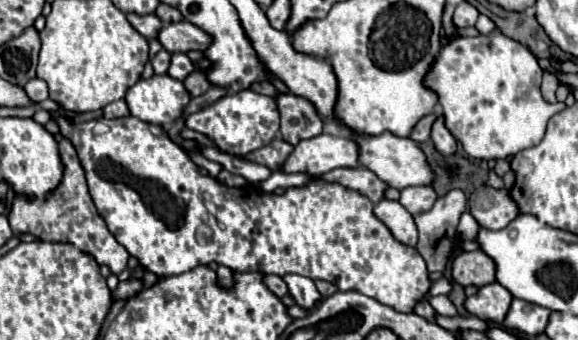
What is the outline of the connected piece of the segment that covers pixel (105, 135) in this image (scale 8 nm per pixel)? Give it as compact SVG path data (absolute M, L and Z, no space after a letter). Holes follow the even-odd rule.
M56 116L56 124L60 126L60 134L68 138L78 152L90 196L98 214L108 224L108 230L130 256L138 258L140 266L158 278L178 276L198 264L210 262L224 264L236 272L260 270L276 276L296 272L312 280L328 280L342 292L358 290L398 312L412 312L414 304L430 288L428 268L418 250L398 242L390 234L376 218L370 198L356 190L346 190L346 186L338 182L312 178L308 186L292 186L282 194L258 194L254 188L230 188L212 176L200 174L200 168L164 134L162 126L146 124L134 116L114 120L96 118L88 122ZM208 202L212 202L212 210L208 210ZM220 224L224 224L226 230L220 230Z

